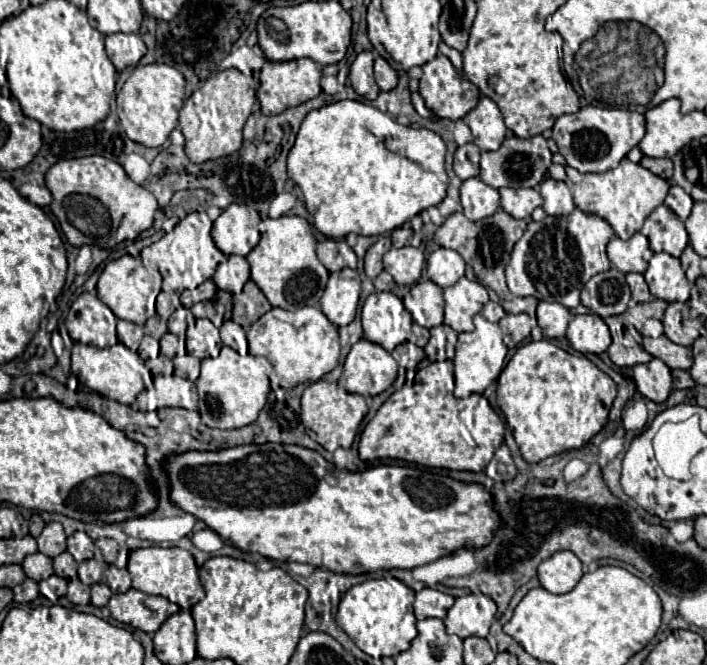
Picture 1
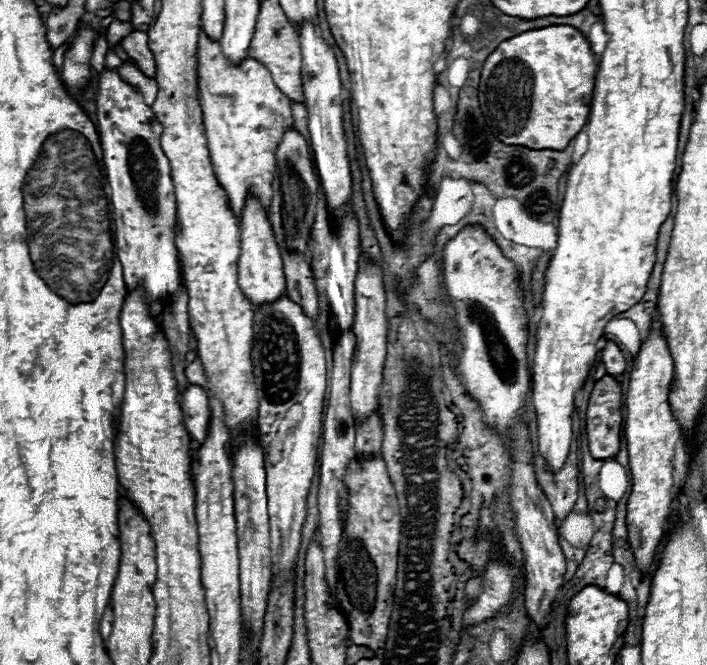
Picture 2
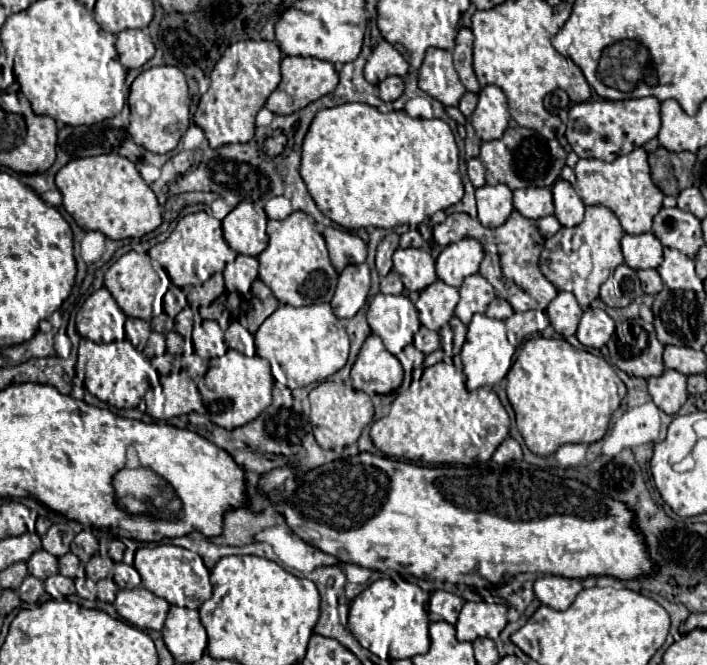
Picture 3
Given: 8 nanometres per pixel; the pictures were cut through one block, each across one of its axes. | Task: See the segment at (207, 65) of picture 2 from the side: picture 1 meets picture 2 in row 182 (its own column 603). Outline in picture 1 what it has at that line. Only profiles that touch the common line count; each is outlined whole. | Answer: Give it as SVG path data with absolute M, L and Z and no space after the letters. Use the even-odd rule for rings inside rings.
M574 210L568 216L546 216L542 222L530 222L512 250L506 268L508 288L514 296L534 296L546 302L558 302L566 308L580 304L582 286L600 272L610 270L606 246L614 238L610 224L598 216Z

